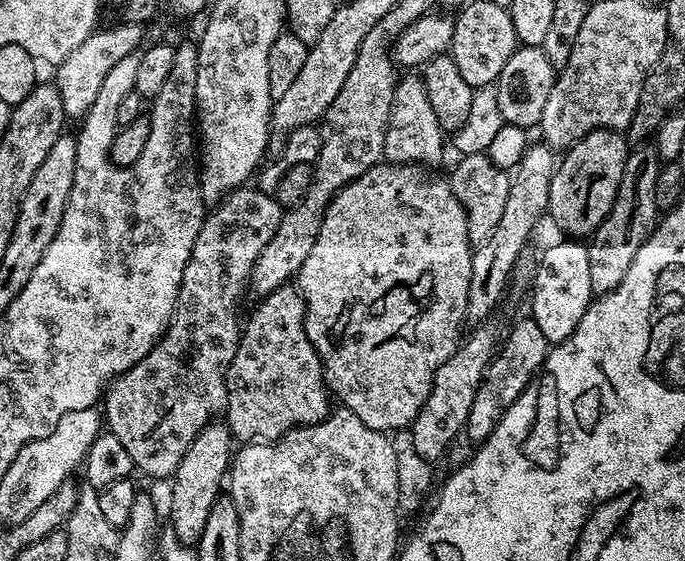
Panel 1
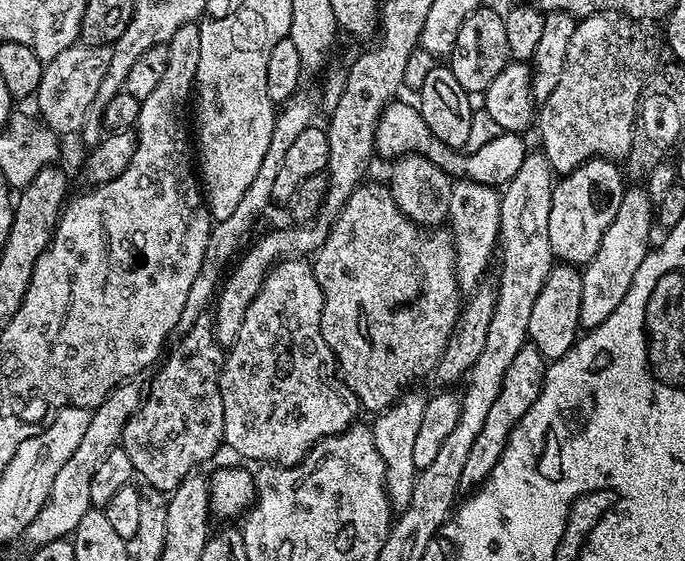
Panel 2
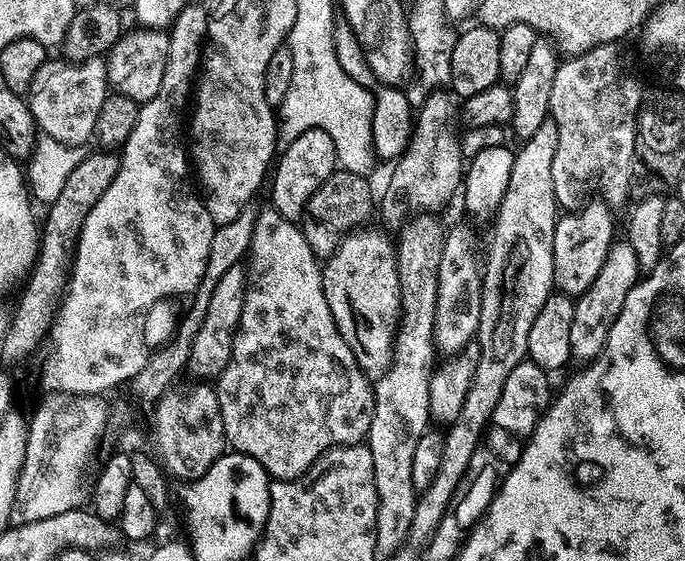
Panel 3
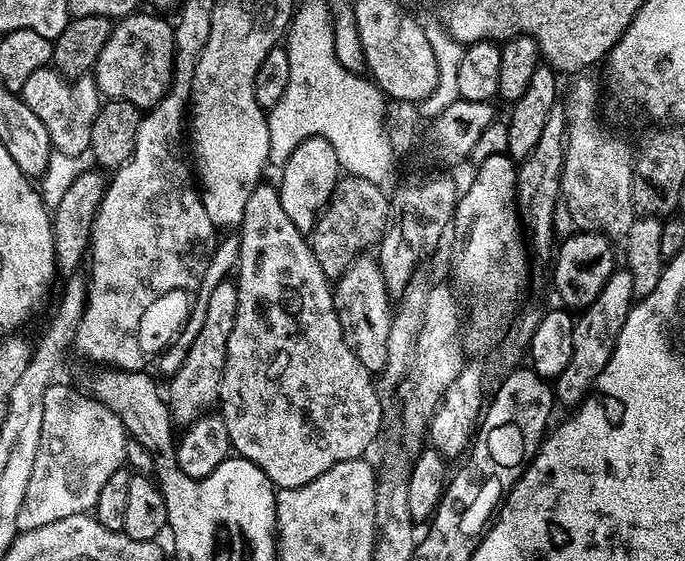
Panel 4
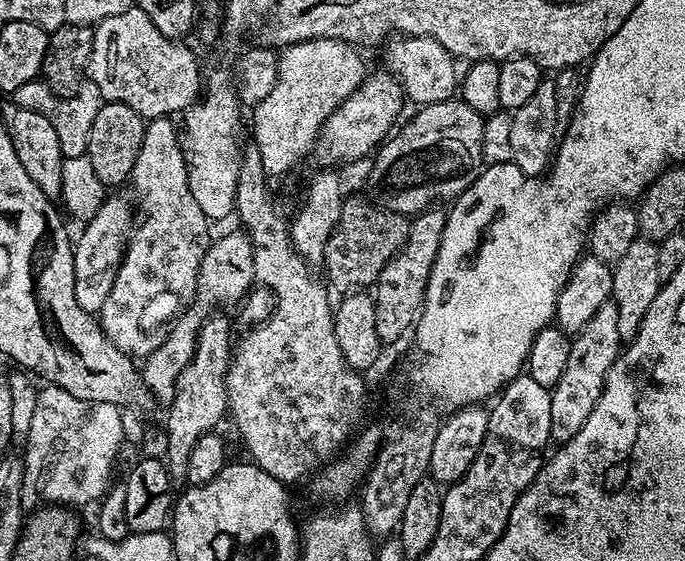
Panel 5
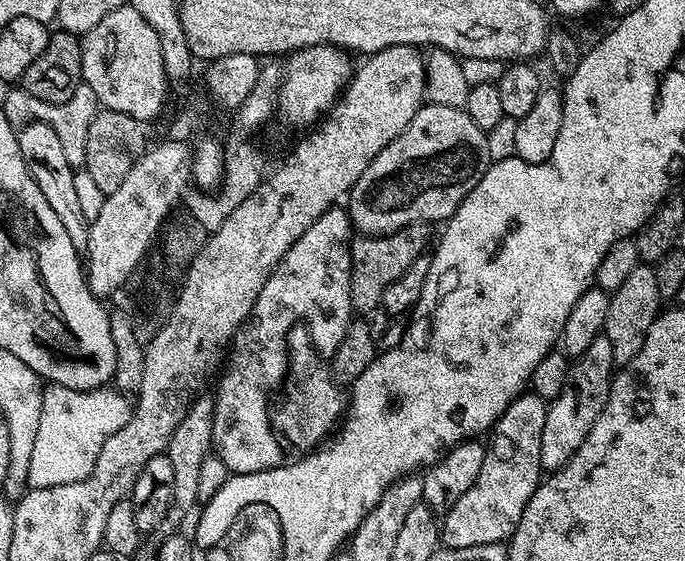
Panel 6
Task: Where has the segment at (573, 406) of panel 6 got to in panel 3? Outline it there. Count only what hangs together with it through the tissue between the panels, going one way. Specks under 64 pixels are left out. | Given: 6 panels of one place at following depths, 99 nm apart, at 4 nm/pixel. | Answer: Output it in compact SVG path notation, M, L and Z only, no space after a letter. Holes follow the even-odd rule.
M620 238L612 243L606 254L606 262L602 262L602 270L598 270L598 278L590 282L590 286L581 296L575 297L574 323L570 325L570 346L572 355L578 361L591 362L600 355L606 346L606 338L626 302L626 294L641 279L642 269L634 254L634 246L627 239Z

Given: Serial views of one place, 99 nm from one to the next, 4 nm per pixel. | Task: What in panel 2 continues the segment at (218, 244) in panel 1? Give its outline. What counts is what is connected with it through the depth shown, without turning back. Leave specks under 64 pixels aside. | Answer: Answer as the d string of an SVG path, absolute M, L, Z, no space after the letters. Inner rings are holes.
M199 322L190 329L190 331L184 335L181 335L176 341L177 344L171 345L170 351L163 357L160 369L156 372L156 377L152 380L152 385L147 385L146 395L143 397L143 404L137 410L136 415L130 417L129 421L126 422L124 428L124 436L122 439L122 447L126 450L126 454L130 454L130 462L132 463L132 471L137 477L140 477L145 483L150 484L162 490L165 494L171 494L176 487L182 481L190 475L190 473L197 471L201 466L199 464L204 464L212 455L215 454L219 448L222 448L224 444L224 415L222 414L222 394L220 393L220 377L218 375L218 369L221 367L222 361L226 355L225 349L220 347L220 343L217 342L215 336L212 334L212 325L208 322Z

